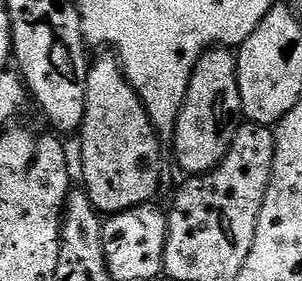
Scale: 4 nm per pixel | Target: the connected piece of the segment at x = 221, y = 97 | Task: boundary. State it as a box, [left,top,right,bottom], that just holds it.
[172,47,242,175]

